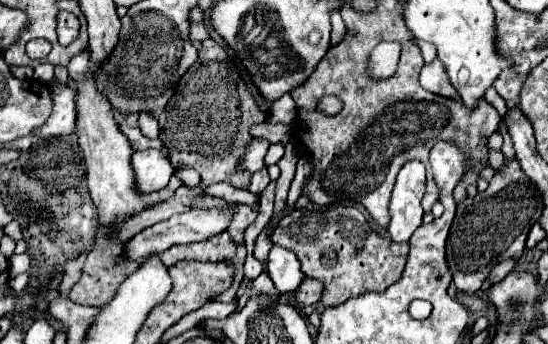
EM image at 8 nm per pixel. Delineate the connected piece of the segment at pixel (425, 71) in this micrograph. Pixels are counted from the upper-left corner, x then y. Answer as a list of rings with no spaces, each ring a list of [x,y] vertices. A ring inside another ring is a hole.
[[[438,57],[424,65],[422,67],[422,73],[420,73],[420,85],[436,95],[446,95],[446,97],[452,97],[452,99],[458,99],[458,91],[452,89],[452,83],[448,79],[448,73],[444,71],[444,65],[440,65]]]

